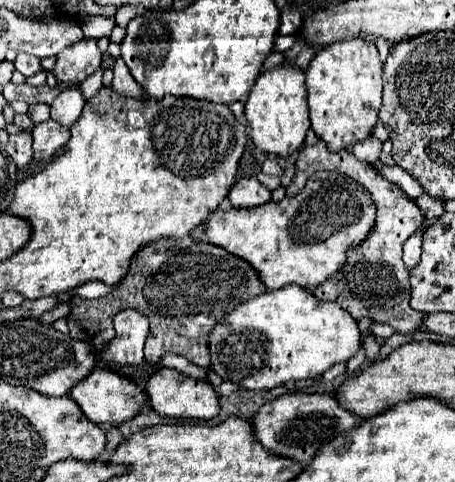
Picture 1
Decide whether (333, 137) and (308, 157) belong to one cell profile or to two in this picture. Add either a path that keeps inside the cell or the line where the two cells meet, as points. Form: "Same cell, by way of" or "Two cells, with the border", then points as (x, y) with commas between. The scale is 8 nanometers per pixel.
Two cells, with the border (320, 140), (322, 140), (326, 144), (326, 147), (329, 148), (331, 152), (338, 152), (341, 150), (352, 150)

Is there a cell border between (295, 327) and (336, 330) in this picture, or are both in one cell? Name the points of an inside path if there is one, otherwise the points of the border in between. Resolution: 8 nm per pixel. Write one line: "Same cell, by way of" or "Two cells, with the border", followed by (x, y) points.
Same cell, by way of (321, 327)

